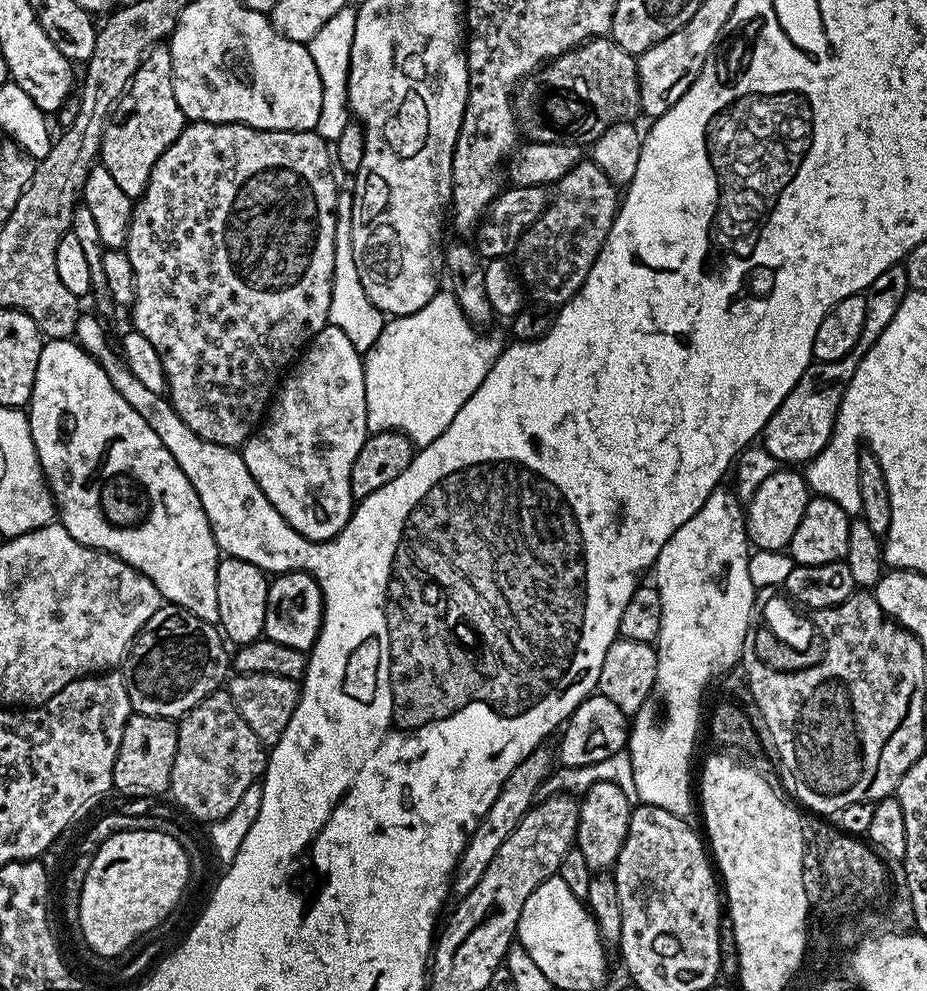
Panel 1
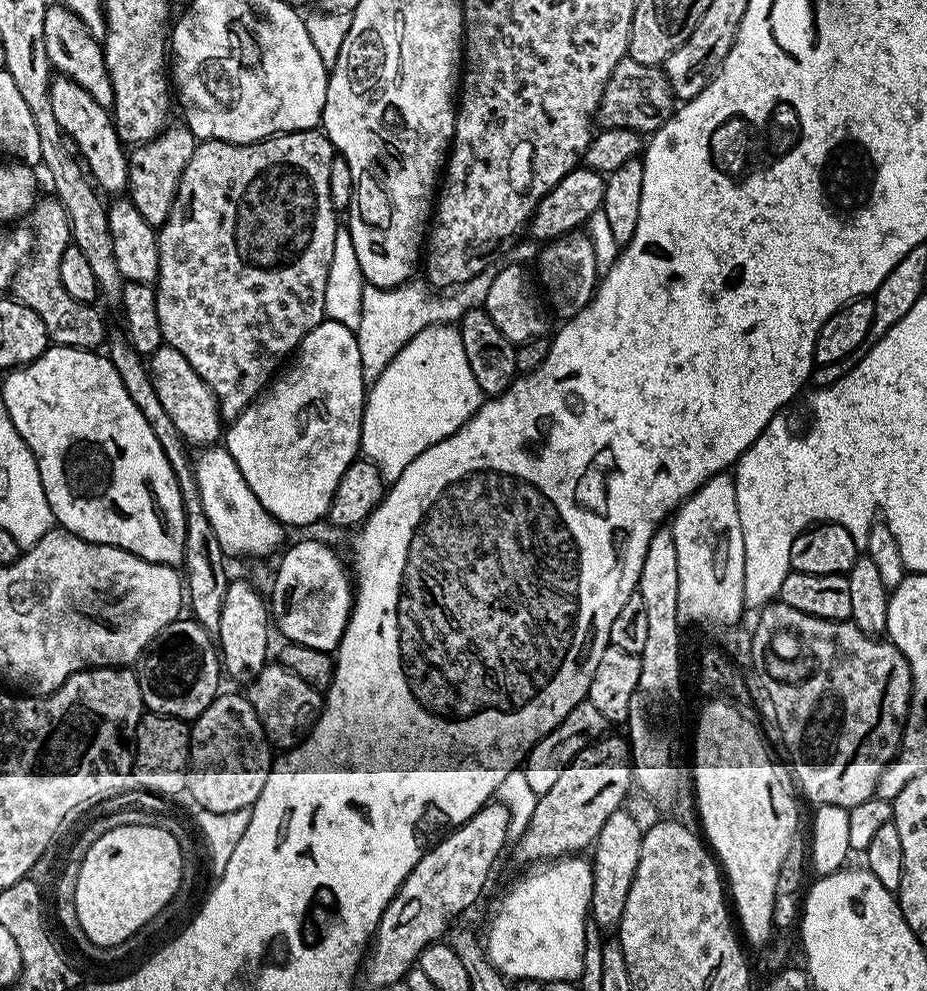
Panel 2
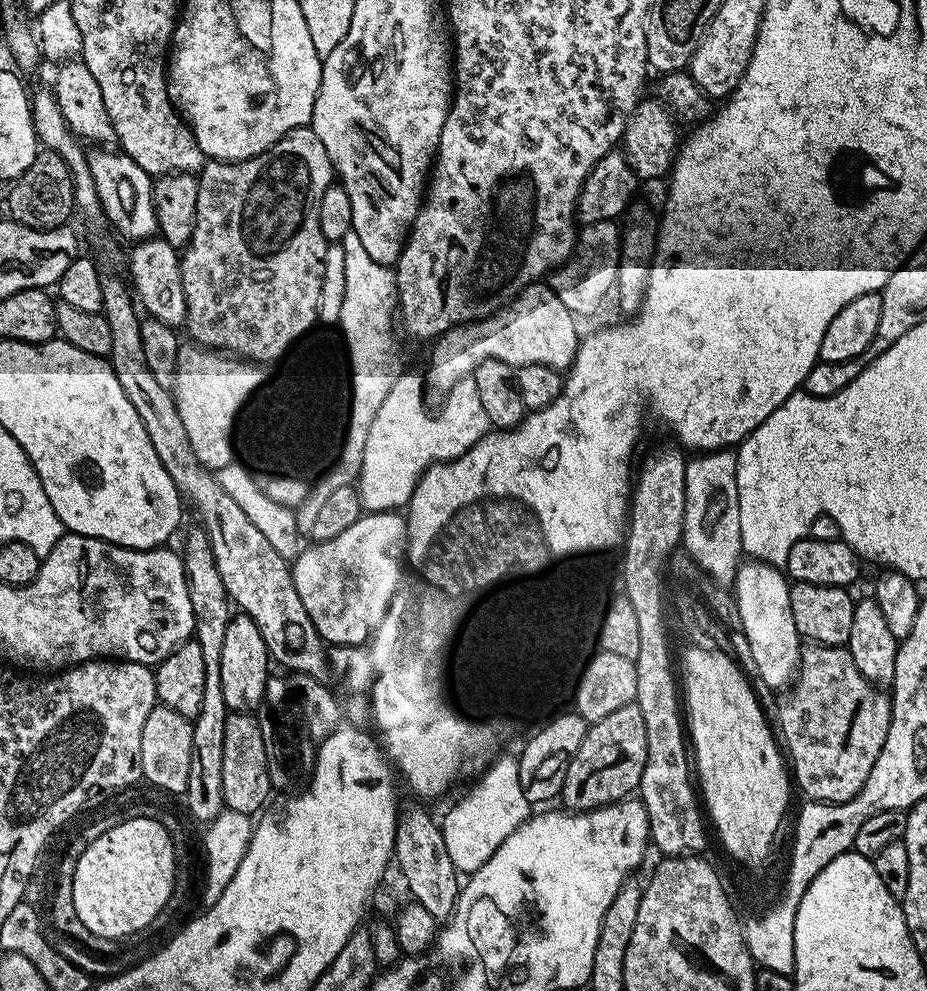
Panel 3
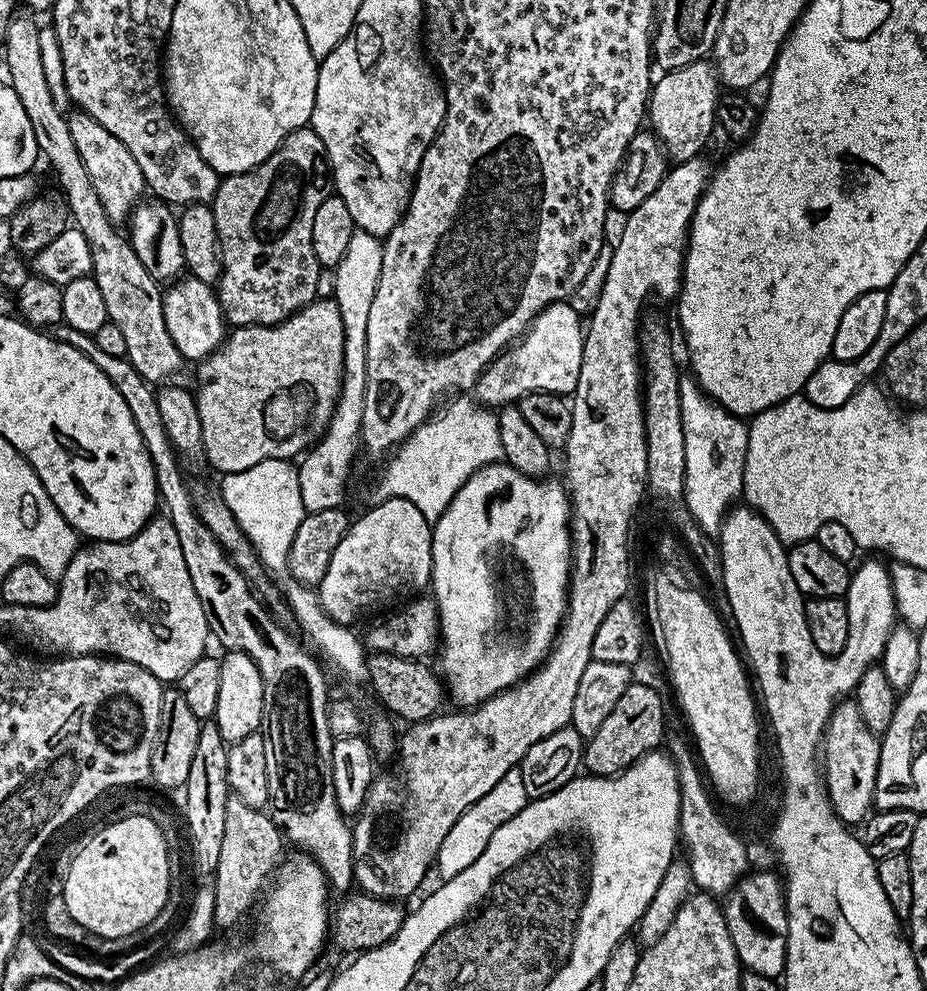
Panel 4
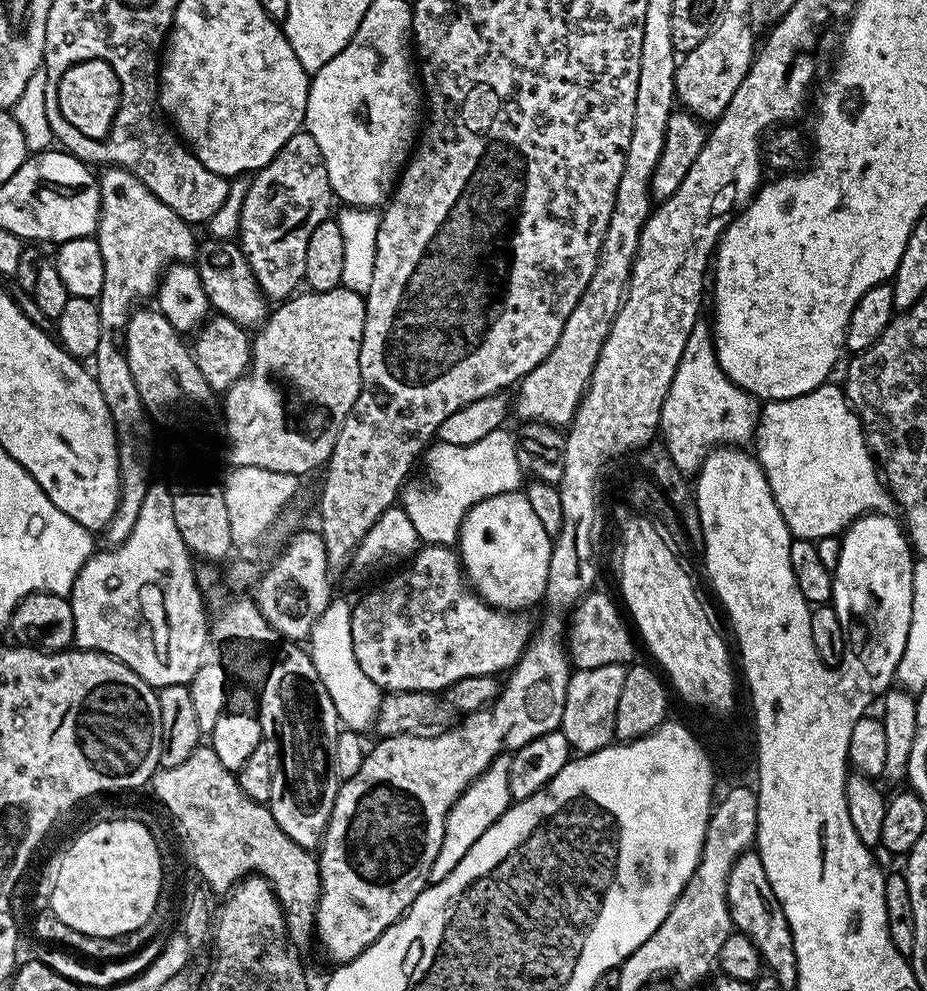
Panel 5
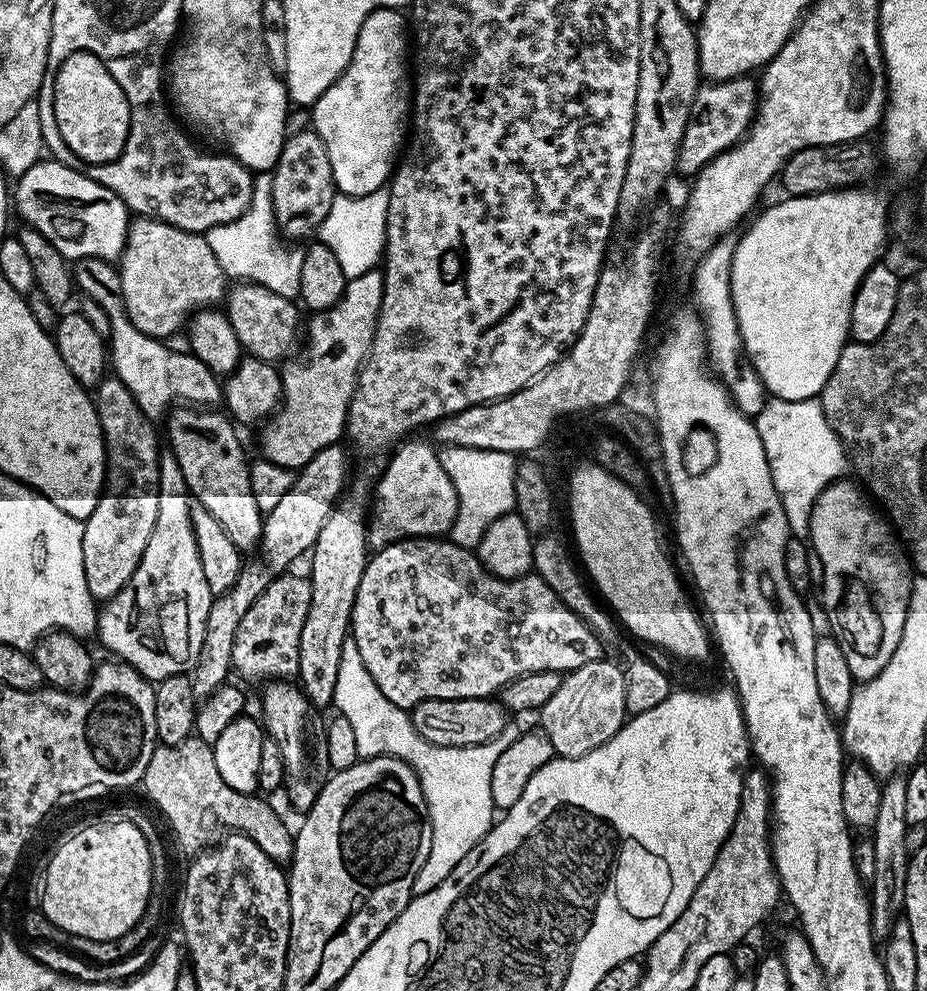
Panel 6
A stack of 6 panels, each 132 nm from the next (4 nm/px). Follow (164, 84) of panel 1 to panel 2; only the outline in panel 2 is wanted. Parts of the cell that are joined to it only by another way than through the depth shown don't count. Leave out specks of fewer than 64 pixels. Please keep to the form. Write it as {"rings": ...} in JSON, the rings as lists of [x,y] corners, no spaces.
{"rings":[[[187,126],[180,128],[165,127],[160,135],[155,136],[148,143],[133,147],[130,152],[128,166],[127,199],[146,218],[149,226],[160,229],[172,209],[176,197],[176,188],[180,184],[182,174],[190,162],[197,146],[197,139]]]}

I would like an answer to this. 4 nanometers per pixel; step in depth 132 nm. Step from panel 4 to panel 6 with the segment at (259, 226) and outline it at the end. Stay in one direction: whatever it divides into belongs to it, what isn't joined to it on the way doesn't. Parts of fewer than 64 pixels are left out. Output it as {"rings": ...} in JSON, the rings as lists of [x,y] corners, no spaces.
{"rings":[[[308,126],[301,132],[294,132],[285,139],[284,152],[272,172],[272,209],[276,214],[279,231],[289,241],[292,239],[292,242],[300,242],[296,240],[310,235],[311,232],[313,235],[326,214],[330,214],[336,183],[330,170],[326,146],[318,133]]]}

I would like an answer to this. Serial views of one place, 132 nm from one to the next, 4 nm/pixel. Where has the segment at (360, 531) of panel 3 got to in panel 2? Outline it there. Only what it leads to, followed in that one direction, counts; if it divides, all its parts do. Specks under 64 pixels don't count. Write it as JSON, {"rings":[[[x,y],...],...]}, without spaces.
{"rings":[[[300,540],[284,557],[280,560],[280,565],[276,568],[276,577],[272,580],[272,600],[270,596],[270,620],[278,631],[284,635],[283,639],[285,641],[291,642],[293,644],[301,644],[302,646],[310,646],[314,650],[322,650],[329,654],[335,653],[336,647],[340,644],[341,638],[344,636],[344,631],[348,625],[348,616],[352,612],[352,605],[354,603],[354,588],[350,583],[350,576],[344,573],[344,564],[323,544],[320,540]]]}

